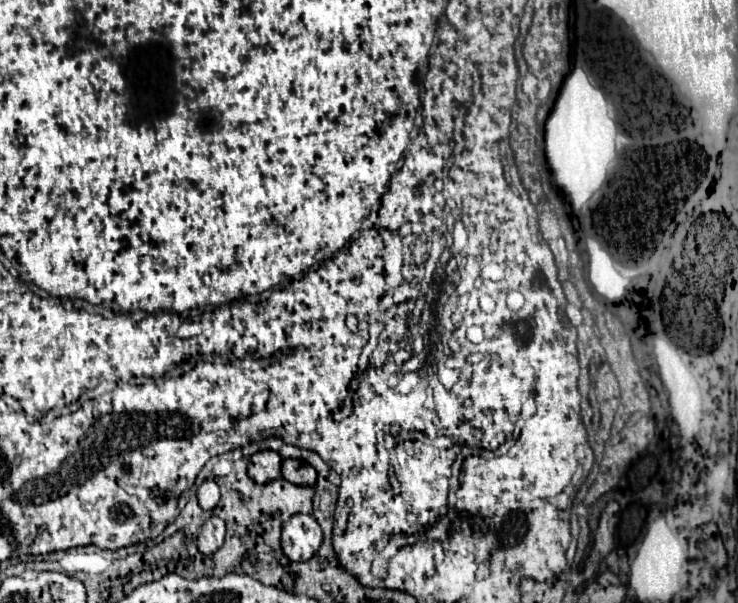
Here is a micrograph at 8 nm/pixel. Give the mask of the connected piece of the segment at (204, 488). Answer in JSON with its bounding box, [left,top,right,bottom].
[197,480,219,510]

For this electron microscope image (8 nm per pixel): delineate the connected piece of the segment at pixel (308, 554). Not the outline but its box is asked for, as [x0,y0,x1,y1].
[281,514,323,562]

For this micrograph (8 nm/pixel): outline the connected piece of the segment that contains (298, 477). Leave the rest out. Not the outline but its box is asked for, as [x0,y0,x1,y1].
[281,460,317,486]

